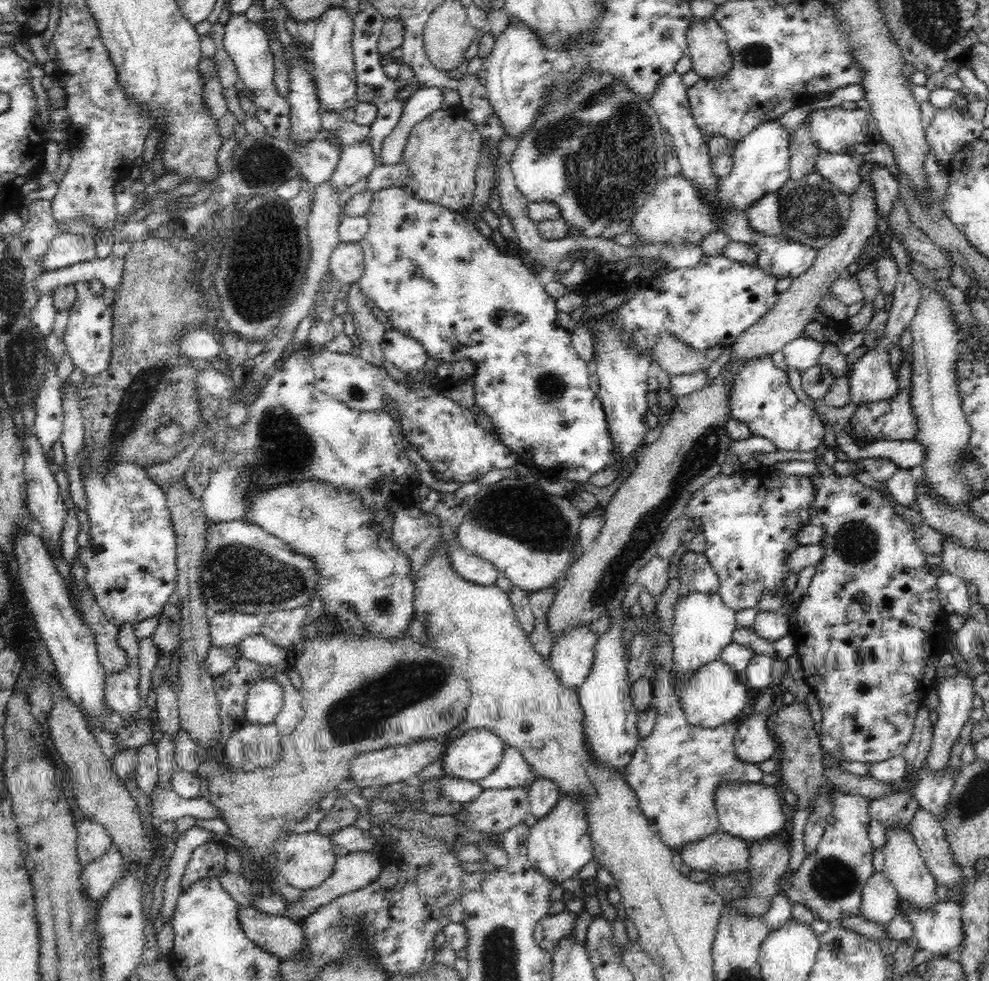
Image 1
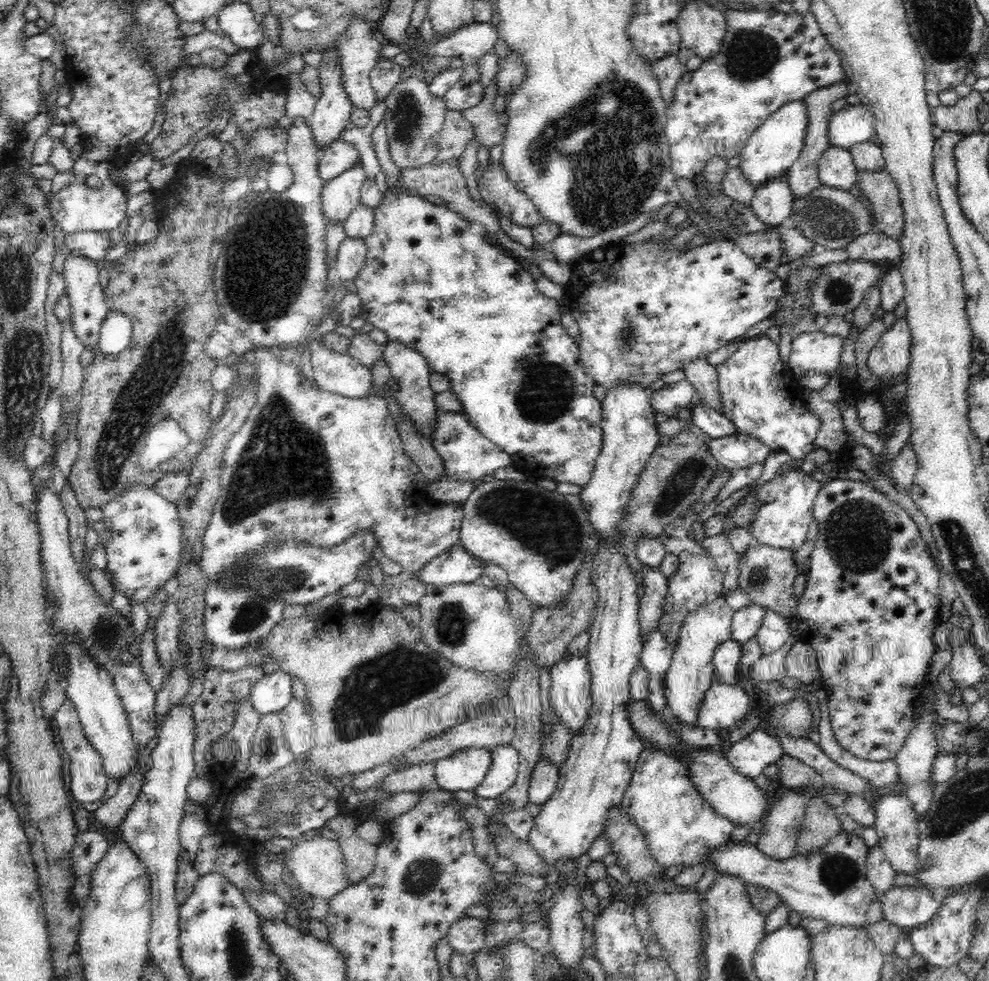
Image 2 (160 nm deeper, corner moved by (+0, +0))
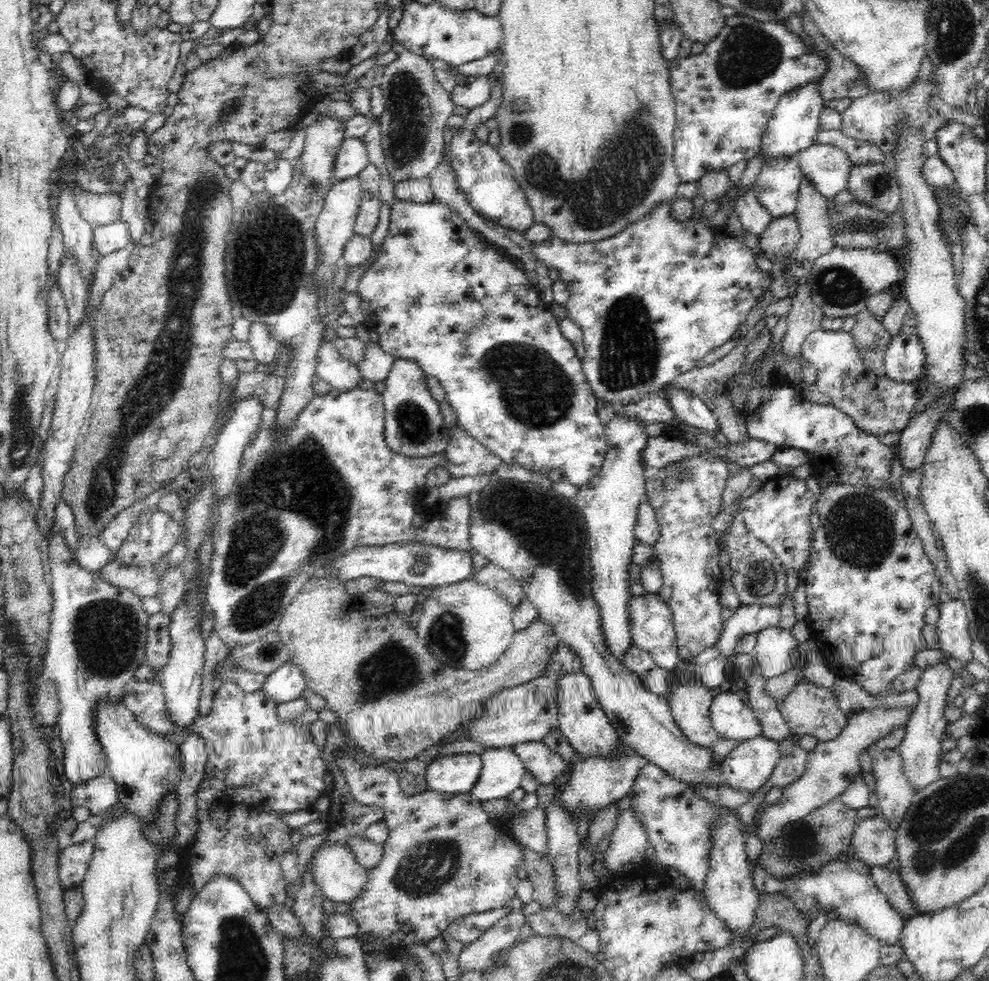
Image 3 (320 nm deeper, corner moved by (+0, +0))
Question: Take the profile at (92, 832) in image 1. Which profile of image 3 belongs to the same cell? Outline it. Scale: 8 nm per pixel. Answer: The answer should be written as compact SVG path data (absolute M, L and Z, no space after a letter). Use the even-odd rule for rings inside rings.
M93 839L68 845L59 854L59 879L64 890L80 885L92 858Z

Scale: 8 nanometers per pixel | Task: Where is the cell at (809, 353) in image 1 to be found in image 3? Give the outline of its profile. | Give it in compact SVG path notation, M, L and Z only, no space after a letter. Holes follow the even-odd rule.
M813 330L802 344L801 355L816 368L815 388L827 394L831 398L830 405L844 411L860 430L878 437L903 431L913 419L912 412L921 396L918 383L895 382L886 374L880 376L869 369L850 331Z

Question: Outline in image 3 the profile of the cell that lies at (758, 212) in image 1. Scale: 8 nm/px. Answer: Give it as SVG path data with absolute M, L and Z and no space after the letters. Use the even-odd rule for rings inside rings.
M778 157L763 166L753 185L754 194L774 219L794 213L803 173L795 157Z

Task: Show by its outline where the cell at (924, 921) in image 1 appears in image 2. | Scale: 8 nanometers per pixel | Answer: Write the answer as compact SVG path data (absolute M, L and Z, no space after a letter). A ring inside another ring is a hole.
M892 885L881 898L885 919L902 930L924 926L935 917L940 899L924 887Z

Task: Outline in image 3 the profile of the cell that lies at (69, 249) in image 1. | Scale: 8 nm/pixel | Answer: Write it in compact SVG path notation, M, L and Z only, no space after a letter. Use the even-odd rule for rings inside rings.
M121 218L106 226L93 227L93 247L96 254L108 256L127 246L131 246L131 236L127 223Z

